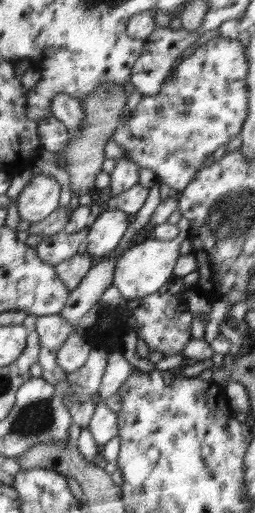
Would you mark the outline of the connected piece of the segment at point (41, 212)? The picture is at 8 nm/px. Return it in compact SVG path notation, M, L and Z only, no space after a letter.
M32 176L19 194L16 206L21 220L36 223L59 208L61 184L53 176Z

